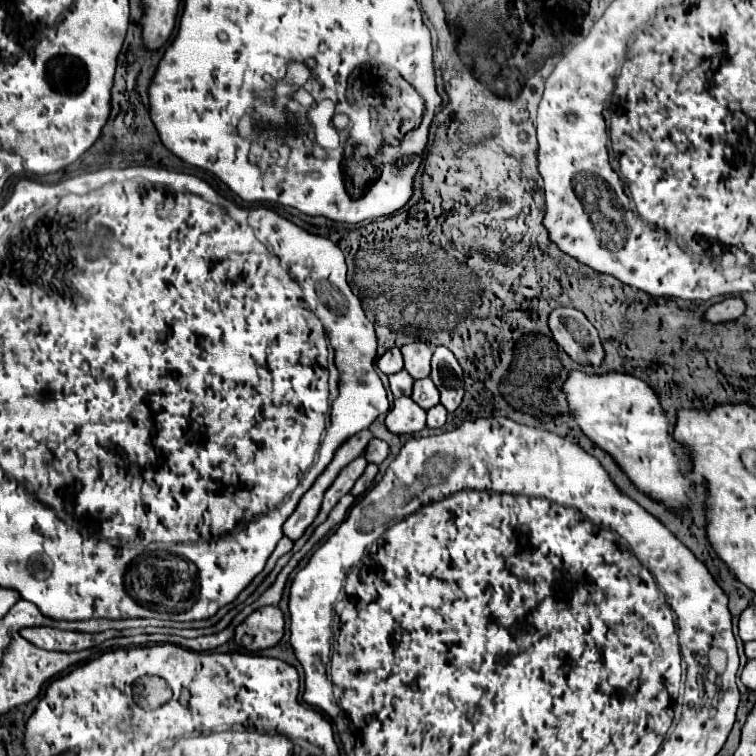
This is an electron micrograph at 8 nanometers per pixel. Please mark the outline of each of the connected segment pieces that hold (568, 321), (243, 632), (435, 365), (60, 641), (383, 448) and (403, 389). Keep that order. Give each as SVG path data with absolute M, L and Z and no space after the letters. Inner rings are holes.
M556 307L550 313L548 325L556 343L578 363L598 367L604 359L604 349L594 325L586 315L572 307Z
M266 605L256 609L236 627L236 643L248 651L262 651L274 647L284 635L284 615L280 607Z
M436 347L432 357L432 381L440 391L440 403L454 411L464 397L464 371L448 347Z
M24 627L20 629L20 635L34 643L40 649L48 651L82 651L92 647L92 635L90 633L78 633L78 631L62 631L52 627Z
M372 439L372 441L368 443L366 451L364 451L364 457L368 459L368 463L380 465L380 463L388 457L388 451L390 451L390 447L388 447L386 441L382 441L382 439Z
M406 369L388 375L388 381L390 381L390 389L392 389L394 397L410 395L410 393L412 393L412 381L414 381L414 379L410 377L410 373L406 373Z

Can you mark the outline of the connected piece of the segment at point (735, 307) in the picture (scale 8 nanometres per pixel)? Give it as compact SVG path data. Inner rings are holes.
M734 295L734 297L726 297L724 301L712 305L706 311L706 319L712 321L712 323L718 323L718 321L734 321L740 315L744 315L744 311L746 311L744 299L738 297L738 295Z

